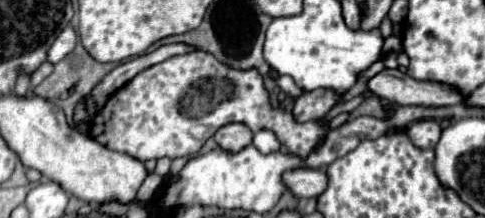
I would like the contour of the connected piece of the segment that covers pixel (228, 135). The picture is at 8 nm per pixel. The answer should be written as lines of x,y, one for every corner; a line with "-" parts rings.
229,123
229,125
223,125
217,129
217,133
213,135
217,147
221,147
223,151
229,151
229,153
237,153
241,151
243,147
251,145
251,139
253,139
253,133
249,131
249,127
245,127
243,123

